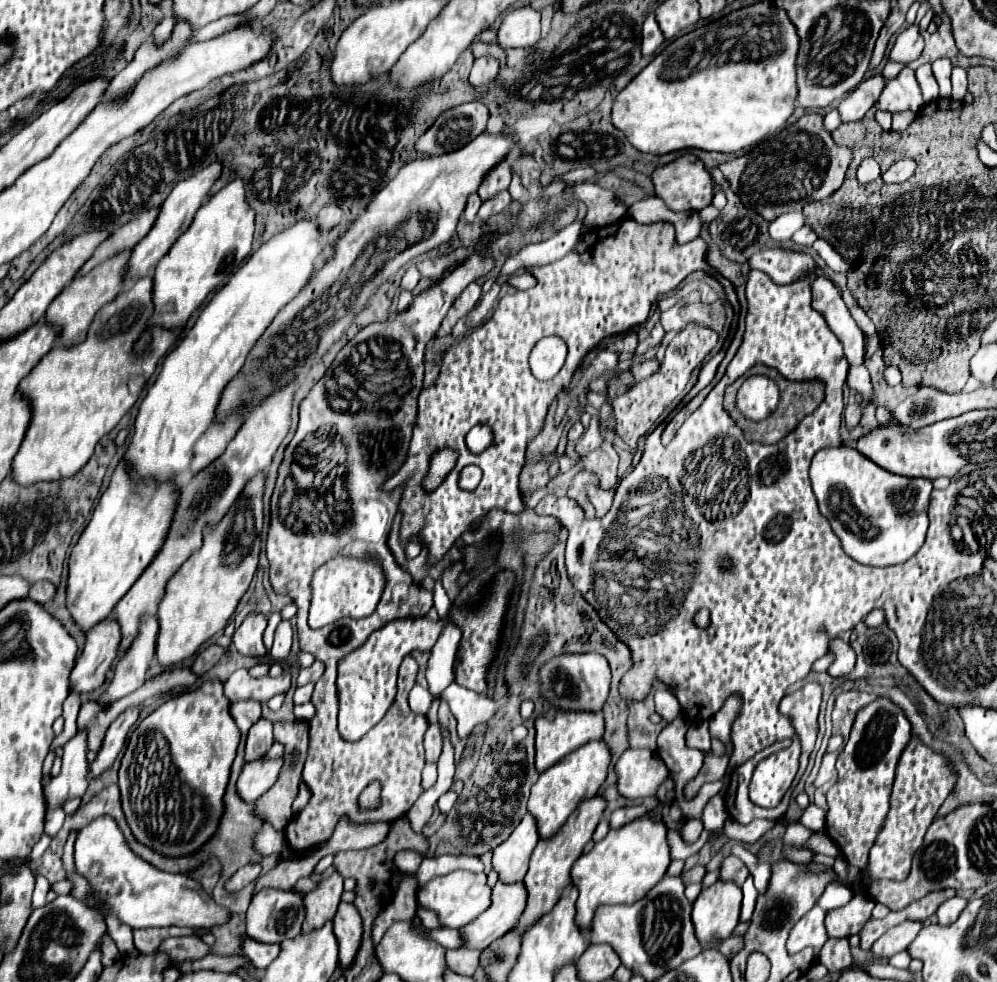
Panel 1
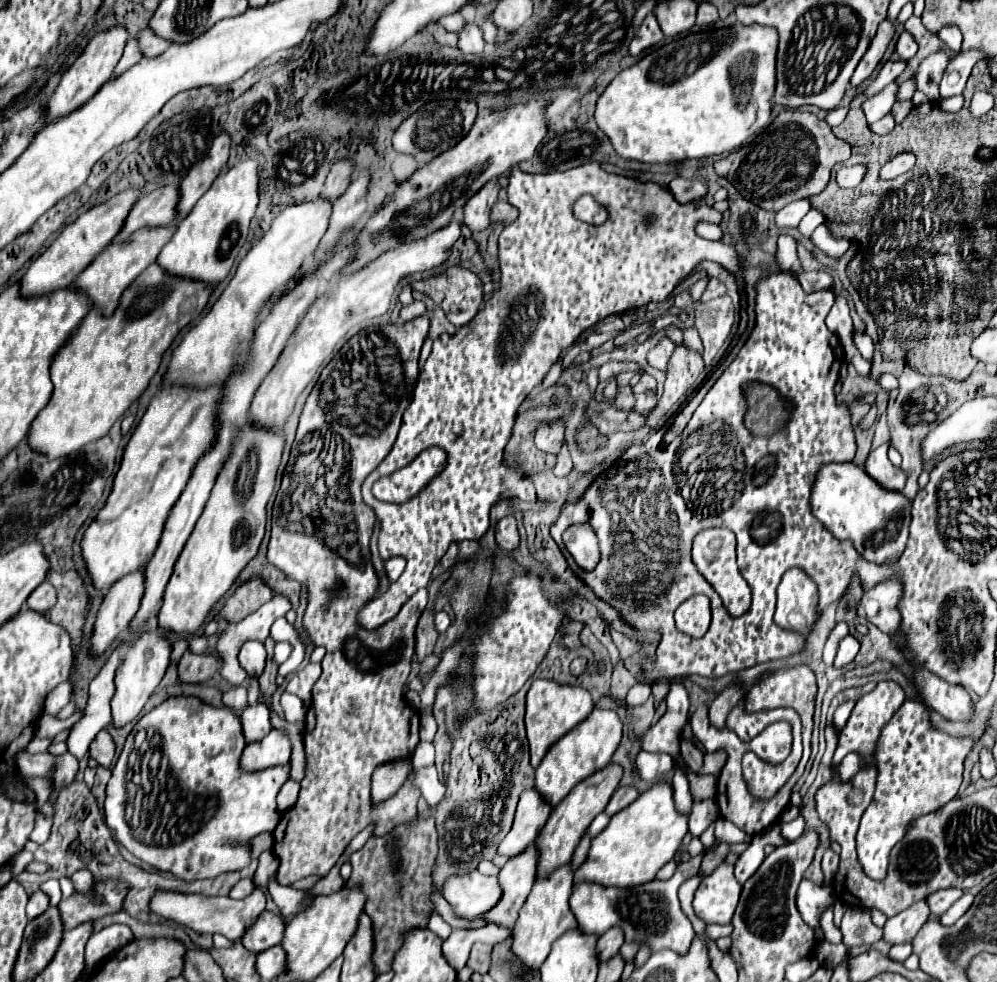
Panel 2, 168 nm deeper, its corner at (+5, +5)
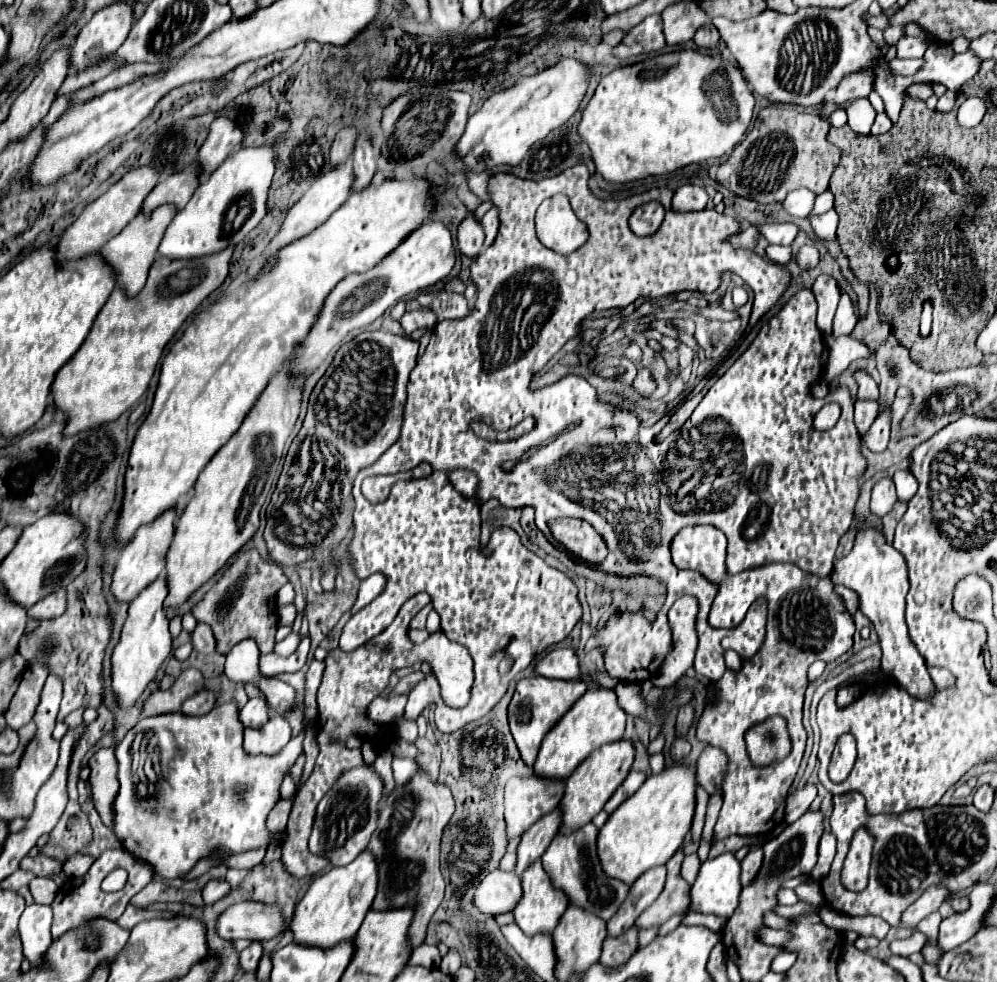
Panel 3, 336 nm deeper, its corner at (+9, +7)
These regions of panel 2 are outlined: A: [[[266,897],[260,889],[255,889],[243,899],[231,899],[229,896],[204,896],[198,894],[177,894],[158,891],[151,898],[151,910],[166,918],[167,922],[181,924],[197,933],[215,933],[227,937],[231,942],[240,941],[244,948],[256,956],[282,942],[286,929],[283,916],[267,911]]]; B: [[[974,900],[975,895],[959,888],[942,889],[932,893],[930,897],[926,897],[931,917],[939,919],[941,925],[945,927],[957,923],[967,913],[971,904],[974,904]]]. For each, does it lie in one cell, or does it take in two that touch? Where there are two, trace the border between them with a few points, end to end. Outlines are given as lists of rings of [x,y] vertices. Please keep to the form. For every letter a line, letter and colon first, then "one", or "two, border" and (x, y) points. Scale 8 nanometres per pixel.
A: two, border (265, 909), (244, 933), (241, 940)
B: two, border (964, 892), (951, 906), (938, 918)

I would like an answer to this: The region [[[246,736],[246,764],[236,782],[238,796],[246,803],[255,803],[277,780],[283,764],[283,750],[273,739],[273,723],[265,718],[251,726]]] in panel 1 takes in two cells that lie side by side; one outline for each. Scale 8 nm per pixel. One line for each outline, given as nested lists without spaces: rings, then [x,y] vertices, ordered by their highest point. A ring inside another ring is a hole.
[[[260,717],[260,720],[251,726],[250,731],[246,736],[246,762],[258,760],[270,750],[273,746],[273,723],[265,718]]]
[[[273,742],[262,758],[244,764],[236,782],[237,794],[244,802],[255,803],[274,785],[283,764],[283,750],[279,742]]]

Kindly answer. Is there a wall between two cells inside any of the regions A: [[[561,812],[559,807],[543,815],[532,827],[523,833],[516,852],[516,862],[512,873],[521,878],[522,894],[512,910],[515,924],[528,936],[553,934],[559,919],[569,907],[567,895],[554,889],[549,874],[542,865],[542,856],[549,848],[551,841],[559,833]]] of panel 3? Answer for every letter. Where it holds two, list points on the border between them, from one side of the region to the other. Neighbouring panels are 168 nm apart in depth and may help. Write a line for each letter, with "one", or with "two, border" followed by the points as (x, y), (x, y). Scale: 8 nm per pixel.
A: two, border (541, 860), (537, 858), (522, 873), (522, 876)

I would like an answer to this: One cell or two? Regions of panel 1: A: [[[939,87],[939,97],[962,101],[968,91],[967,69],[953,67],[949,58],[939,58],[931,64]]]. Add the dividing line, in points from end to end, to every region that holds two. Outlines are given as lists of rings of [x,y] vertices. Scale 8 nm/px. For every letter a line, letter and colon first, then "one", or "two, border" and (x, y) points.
A: two, border (953, 67), (950, 70), (951, 98)

